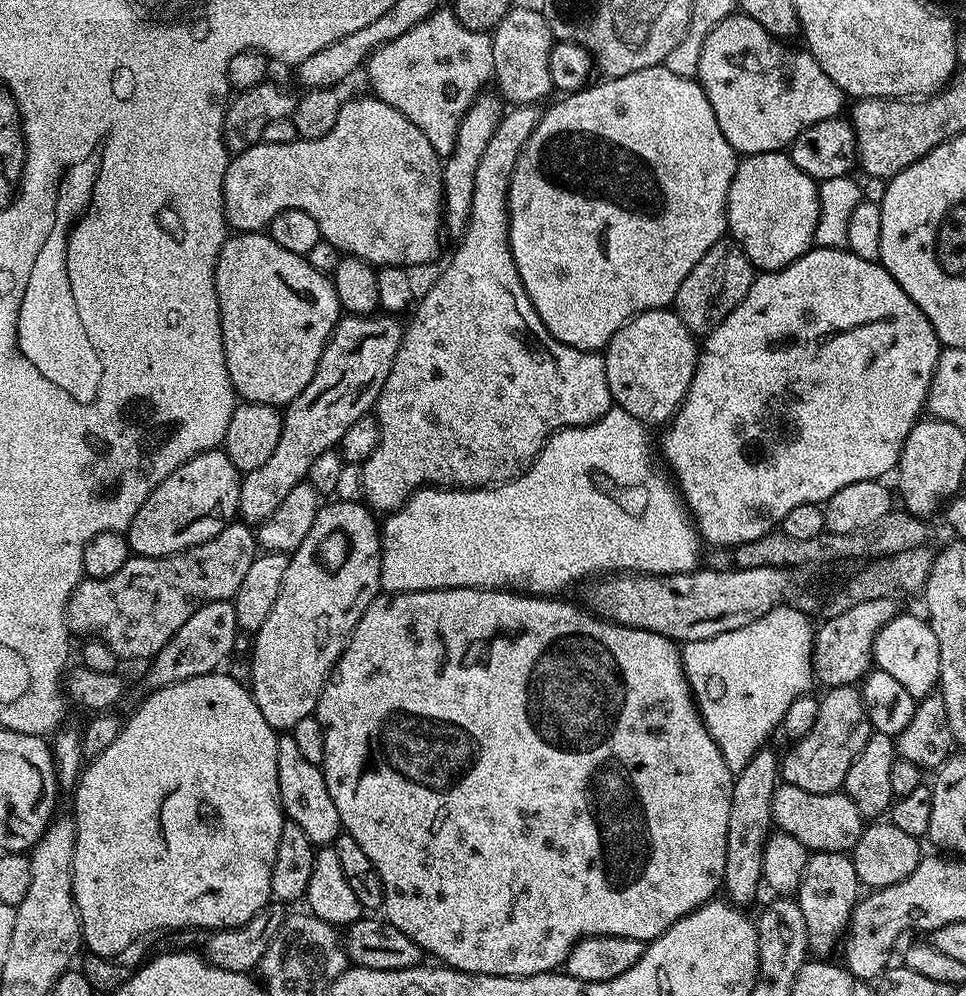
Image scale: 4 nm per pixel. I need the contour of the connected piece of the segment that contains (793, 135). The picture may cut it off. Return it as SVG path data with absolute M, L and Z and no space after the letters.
M743 14L722 18L722 22L706 34L695 79L704 87L706 98L714 110L714 118L718 118L722 134L726 134L726 142L730 142L738 154L753 156L783 152L796 141L798 134L810 126L841 115L840 107L846 103L846 97L840 87L828 77L826 70L822 70L811 52L803 47L787 48L784 44L787 43L783 39L771 36L758 26L758 22L754 22L754 18Z

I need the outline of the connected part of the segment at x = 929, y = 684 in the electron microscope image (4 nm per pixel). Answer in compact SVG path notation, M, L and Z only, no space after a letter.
M898 614L886 622L876 636L872 659L879 671L892 675L917 702L937 691L940 683L938 638L934 638L934 630L927 619Z

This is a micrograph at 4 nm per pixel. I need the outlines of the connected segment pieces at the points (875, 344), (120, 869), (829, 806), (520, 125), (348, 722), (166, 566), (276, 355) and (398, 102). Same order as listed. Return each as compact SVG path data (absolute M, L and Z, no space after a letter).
M813 247L777 272L761 271L753 279L746 298L738 302L734 310L730 310L728 317L713 332L703 337L690 390L680 409L663 429L664 437L658 440L659 451L662 456L664 451L663 459L688 506L697 532L707 543L709 540L712 544L739 546L773 531L782 518L794 510L794 506L823 505L824 501L838 494L842 486L884 478L891 468L893 471L899 465L902 446L925 411L930 382L934 378L941 351L940 340L934 334L934 326L930 326L926 314L918 310L916 303L906 294L906 290L902 290L902 286L898 286L883 264L875 260L858 258L853 252L842 248Z
M224 670L207 672L206 675L198 678L186 678L186 682L178 682L165 688L158 688L149 691L147 695L148 697L137 706L136 713L129 720L125 719L123 721L118 738L114 738L114 742L109 748L102 750L102 754L98 754L98 758L87 761L86 767L81 771L80 779L74 785L74 791L76 791L76 812L74 811L76 841L74 842L74 862L72 863L72 897L76 903L76 913L80 915L80 935L83 947L88 948L87 951L93 956L119 957L119 952L126 951L135 940L142 939L147 932L158 931L157 933L159 933L161 930L175 930L178 928L206 928L209 930L237 928L246 922L250 922L250 918L254 918L254 914L261 912L272 900L270 874L274 866L274 854L278 850L278 834L282 834L282 826L286 819L284 808L280 805L277 729L272 728L270 722L266 722L266 718L262 718L262 710L258 710L251 691L245 685L234 682L234 678L230 678L227 671Z
M779 783L772 795L772 823L777 829L802 842L809 853L843 852L851 853L858 838L866 827L866 818L854 806L854 802L845 792L827 792L814 794L810 790L802 790L793 784Z
M517 104L505 111L504 117L498 122L498 130L494 130L494 134L490 134L490 146L486 146L486 151L482 154L481 161L478 162L478 171L474 178L474 202L470 202L470 222L466 226L463 236L459 237L457 244L460 245L457 246L452 261L445 266L444 273L433 282L432 289L421 300L419 297L418 303L411 313L411 316L413 315L412 321L404 328L404 340L400 343L400 349L394 358L394 366L390 366L390 374L386 374L386 382L382 386L380 396L376 399L374 415L380 427L378 446L374 450L374 454L370 454L370 458L364 461L360 470L360 487L363 499L368 507L377 513L395 512L413 494L425 486L459 490L462 488L487 488L502 484L505 480L515 480L519 473L528 471L528 467L536 460L537 454L542 451L549 436L554 435L562 428L580 428L583 424L593 424L595 420L601 420L614 407L610 386L606 382L606 366L603 355L600 352L583 352L558 342L558 338L554 338L550 334L550 330L546 330L542 318L538 318L538 314L522 286L518 266L514 266L514 254L510 250L510 242L508 241L508 187L510 186L510 178L514 174L514 166L520 157L520 151L526 146L530 134L534 134L541 115L541 109L535 104Z
M439 588L429 592L393 592L381 594L362 614L354 626L344 652L336 660L322 694L316 703L316 721L322 726L326 738L326 750L322 771L326 790L334 798L338 810L341 829L362 846L366 858L374 862L374 870L382 878L384 887L383 915L389 924L398 926L406 938L410 938L420 948L421 953L437 956L441 965L457 968L459 972L473 972L479 976L533 976L539 972L559 969L567 961L570 950L587 936L621 936L651 942L682 917L688 916L695 908L702 907L721 891L726 866L726 826L730 826L730 798L734 774L722 758L722 750L710 738L700 711L696 709L696 699L684 673L684 658L677 641L662 634L647 632L644 628L628 628L625 624L613 624L591 611L567 604L564 598L545 598L535 594L521 594L495 588Z
M243 522L227 524L222 531L214 534L201 544L195 544L184 552L175 552L173 556L138 556L129 555L126 566L118 574L101 580L81 580L79 586L70 594L68 603L69 633L80 635L80 638L91 638L106 642L110 650L121 661L151 661L182 630L182 622L190 618L204 604L215 600L231 600L242 582L243 576L250 570L250 562L258 555L255 531Z
M263 231L242 232L239 234L229 235L224 241L222 250L218 254L218 262L214 270L214 286L218 294L218 310L220 311L220 321L222 322L222 346L224 347L224 357L226 358L226 370L230 374L232 388L236 391L237 397L241 401L250 404L271 404L273 406L287 406L291 404L302 390L314 378L314 370L322 358L324 348L328 345L328 339L332 336L332 331L342 319L342 309L338 302L338 294L334 290L331 279L325 273L314 270L310 262L298 254L290 254L290 250L285 250L283 246L278 246L271 236Z
M448 6L439 8L418 22L418 26L406 30L402 38L383 44L366 61L371 91L382 102L410 118L442 158L447 158L454 150L460 123L476 97L489 87L493 70L491 35L466 30Z

